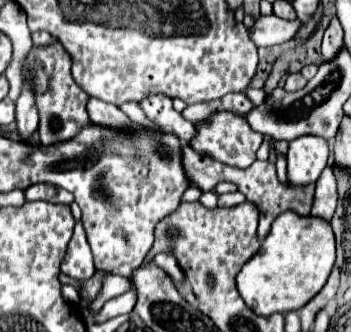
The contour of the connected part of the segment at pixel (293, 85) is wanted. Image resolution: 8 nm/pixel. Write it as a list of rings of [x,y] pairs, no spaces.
[[[291,73],[285,83],[285,91],[299,91],[307,85],[307,79],[301,73]]]

